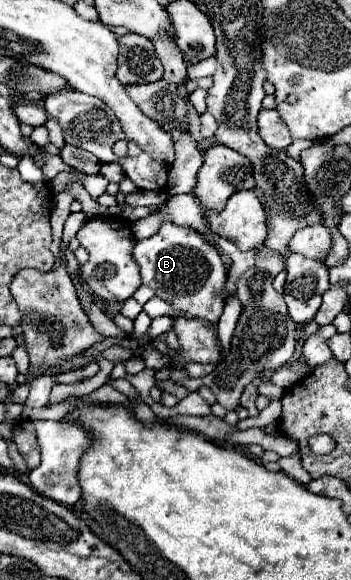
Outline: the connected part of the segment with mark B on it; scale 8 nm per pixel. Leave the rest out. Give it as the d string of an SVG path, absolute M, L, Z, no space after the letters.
M163 222L155 236L135 242L133 258L139 264L143 284L153 288L159 298L175 304L175 308L187 316L217 324L225 304L219 298L219 292L225 284L227 270L215 246L189 228Z

